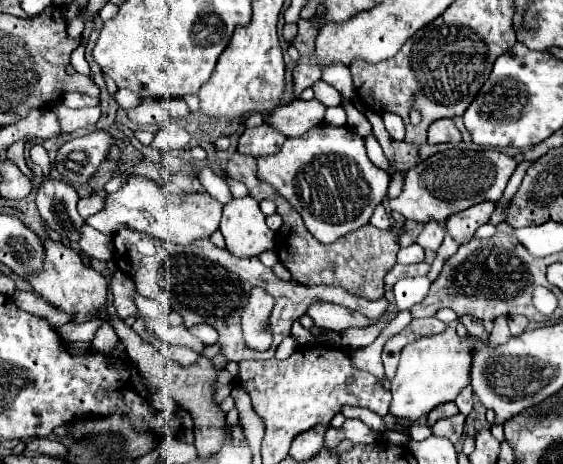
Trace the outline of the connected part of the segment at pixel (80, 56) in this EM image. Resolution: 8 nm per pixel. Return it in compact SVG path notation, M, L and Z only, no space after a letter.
M81 43L79 48L77 48L77 50L73 50L71 54L71 65L77 72L79 72L79 74L85 74L85 76L89 76L89 74L91 74L90 67L85 60L84 52L85 47L83 43Z

